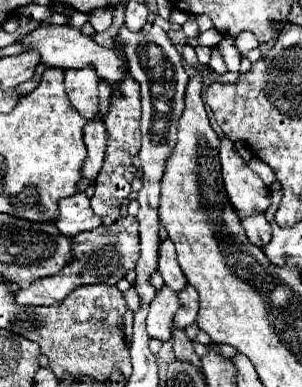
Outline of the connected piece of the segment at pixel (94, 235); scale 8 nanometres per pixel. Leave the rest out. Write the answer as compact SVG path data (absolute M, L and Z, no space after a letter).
M132 215L118 217L114 225L110 227L96 227L86 233L78 233L72 237L72 253L76 255L70 265L62 269L62 273L56 273L54 277L44 277L34 281L28 289L16 293L16 303L20 305L54 305L56 301L62 301L72 289L82 285L116 285L130 269L136 267L140 257L140 237L138 237L138 221Z

